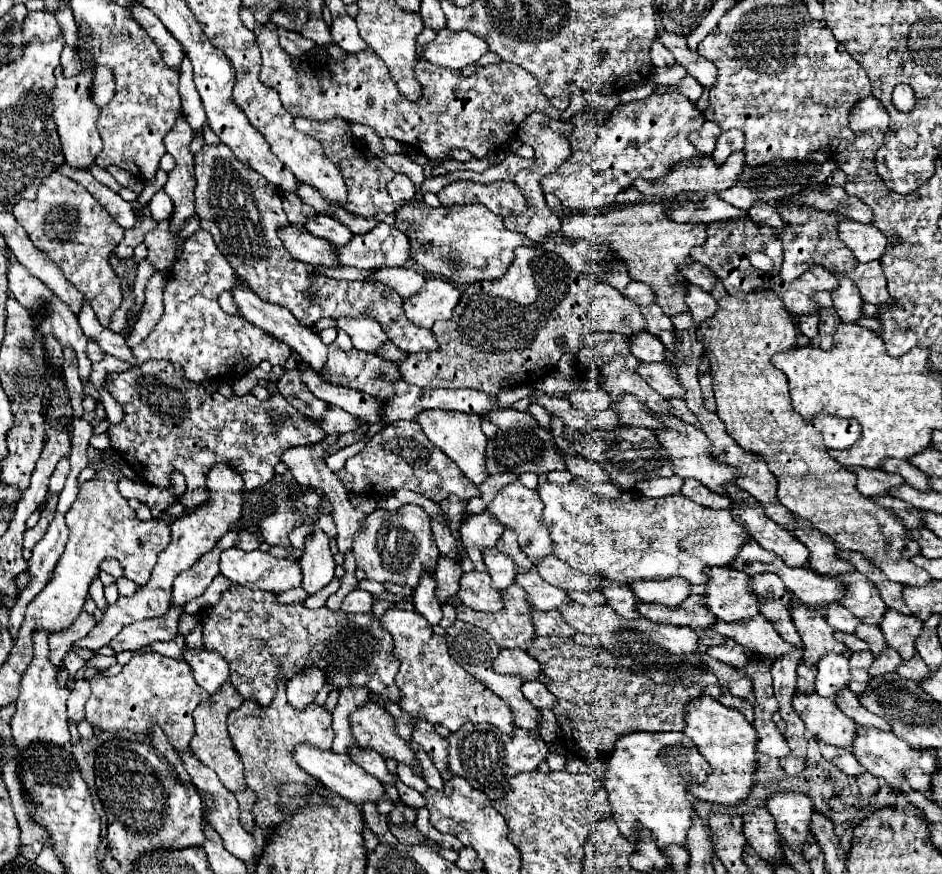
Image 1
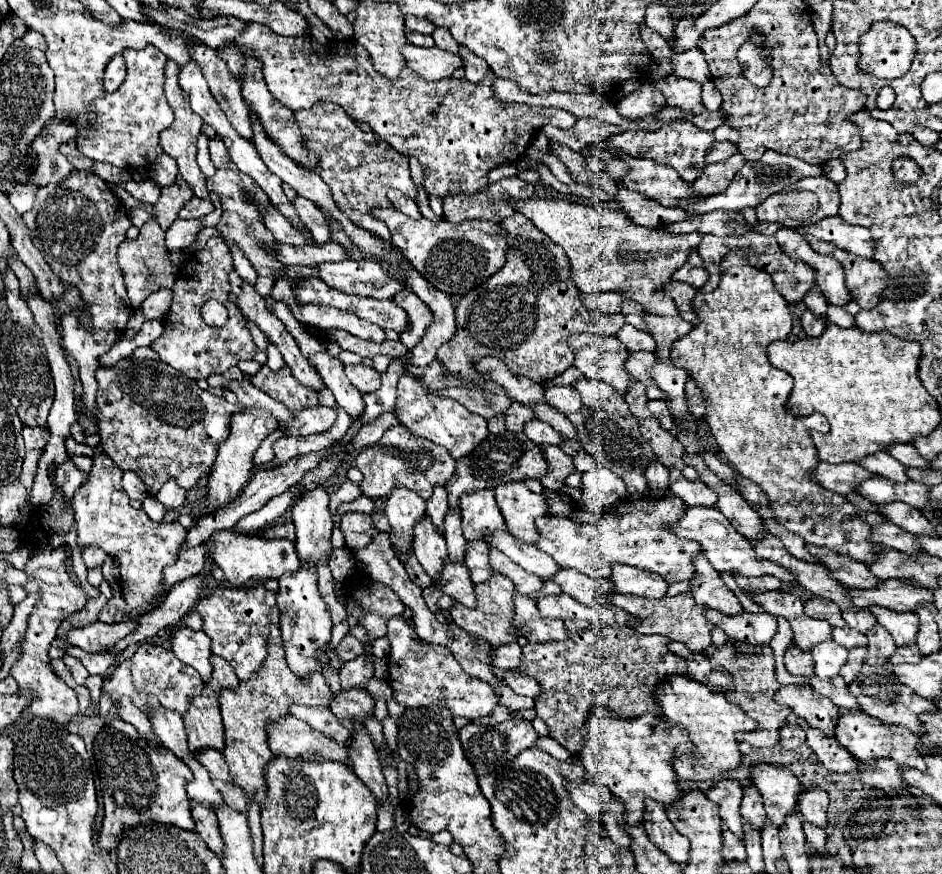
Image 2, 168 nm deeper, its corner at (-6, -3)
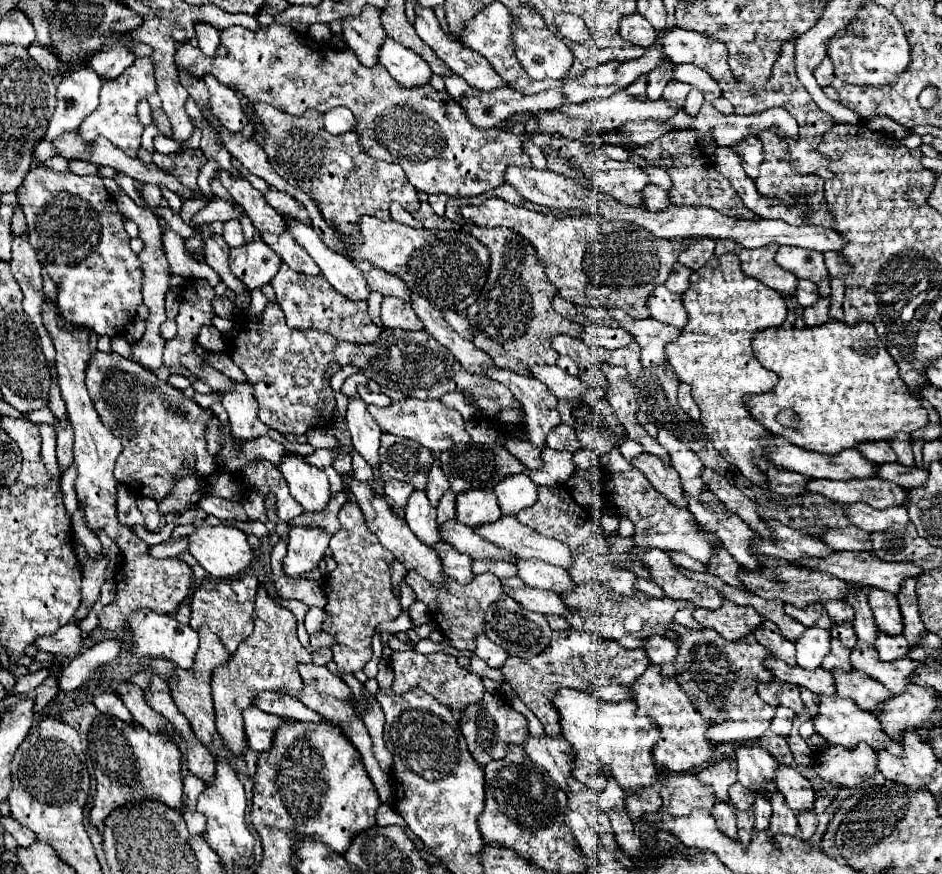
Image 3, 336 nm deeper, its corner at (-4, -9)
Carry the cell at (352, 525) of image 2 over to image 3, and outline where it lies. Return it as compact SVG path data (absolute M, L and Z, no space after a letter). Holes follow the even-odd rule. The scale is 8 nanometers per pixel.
M347 502L345 506L341 506L339 524L341 524L339 530L333 534L333 538L329 542L329 548L333 552L331 556L337 562L337 568L333 572L329 572L323 582L327 606L325 606L325 620L323 620L321 628L337 638L337 644L331 648L331 652L333 652L333 660L337 662L339 670L341 672L359 672L373 656L371 636L375 632L375 626L379 622L395 620L401 614L401 606L399 606L399 600L393 596L393 586L391 586L391 576L389 576L389 562L393 562L395 556L391 556L391 552L387 552L387 548L383 548L379 544L377 536L371 534L371 530L367 530L365 518L355 502Z

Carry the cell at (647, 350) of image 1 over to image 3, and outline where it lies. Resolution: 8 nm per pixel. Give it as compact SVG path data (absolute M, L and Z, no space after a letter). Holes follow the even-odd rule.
M587 322L583 326L583 334L581 340L591 346L591 348L607 348L607 350L615 350L615 348L623 348L629 342L633 342L631 334L623 328L611 328L605 324L597 324L597 322Z

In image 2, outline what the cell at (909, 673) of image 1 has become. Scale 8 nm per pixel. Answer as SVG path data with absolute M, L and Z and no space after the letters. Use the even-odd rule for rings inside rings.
M909 644L909 646L903 646L903 648L897 648L893 658L891 658L891 664L897 666L897 664L917 664L921 660L921 652L917 650L915 644Z

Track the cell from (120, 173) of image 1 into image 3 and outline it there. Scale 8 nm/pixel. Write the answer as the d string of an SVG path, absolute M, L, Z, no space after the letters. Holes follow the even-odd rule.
M75 160L75 162L69 162L69 172L73 172L73 174L99 174L99 166Z

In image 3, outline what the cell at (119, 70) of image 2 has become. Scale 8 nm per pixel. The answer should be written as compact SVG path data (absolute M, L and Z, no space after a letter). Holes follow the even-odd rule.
M107 48L107 52L97 52L89 66L101 76L115 80L129 64L135 60L135 54L131 54L131 48Z

